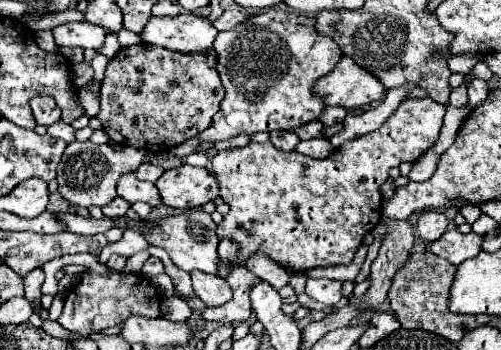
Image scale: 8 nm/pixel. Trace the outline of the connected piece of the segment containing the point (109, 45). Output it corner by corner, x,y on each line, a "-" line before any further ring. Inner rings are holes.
107,32
107,40
105,40
105,44
103,44
103,48
101,48
99,52
105,54
107,58
113,58
119,48
121,48
121,46
119,46
119,42
117,42
117,32

